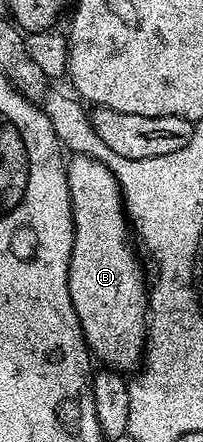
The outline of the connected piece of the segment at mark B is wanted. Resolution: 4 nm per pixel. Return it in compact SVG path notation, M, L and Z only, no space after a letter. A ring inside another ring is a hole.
M75 154L67 164L67 181L71 195L71 209L75 223L73 250L69 262L69 298L77 318L81 322L83 337L91 355L100 365L108 369L130 373L129 370L140 367L145 351L145 321L147 319L148 285L143 285L143 272L139 269L139 260L135 257L135 248L131 245L133 232L129 227L129 217L123 203L123 192L115 181L115 176L107 169L106 164L92 156Z

